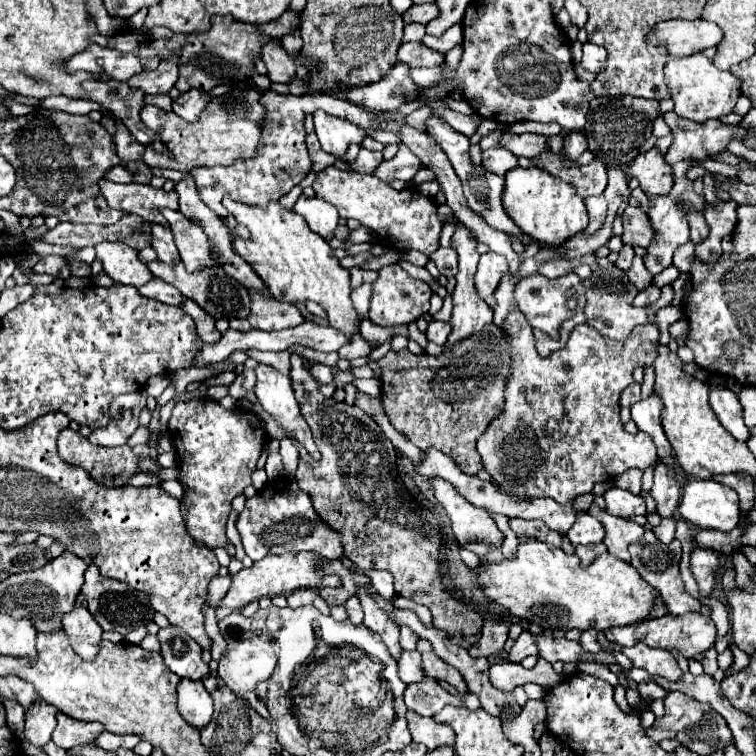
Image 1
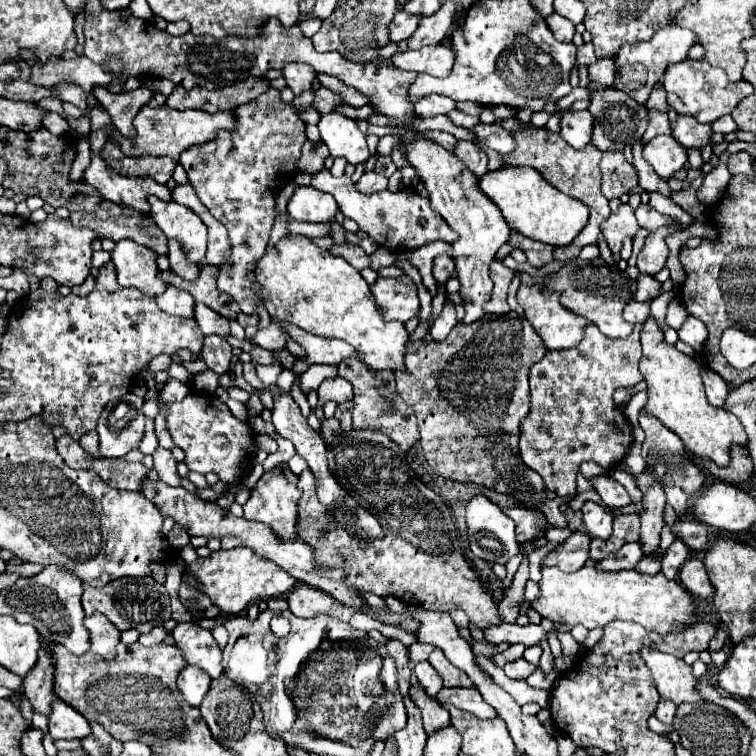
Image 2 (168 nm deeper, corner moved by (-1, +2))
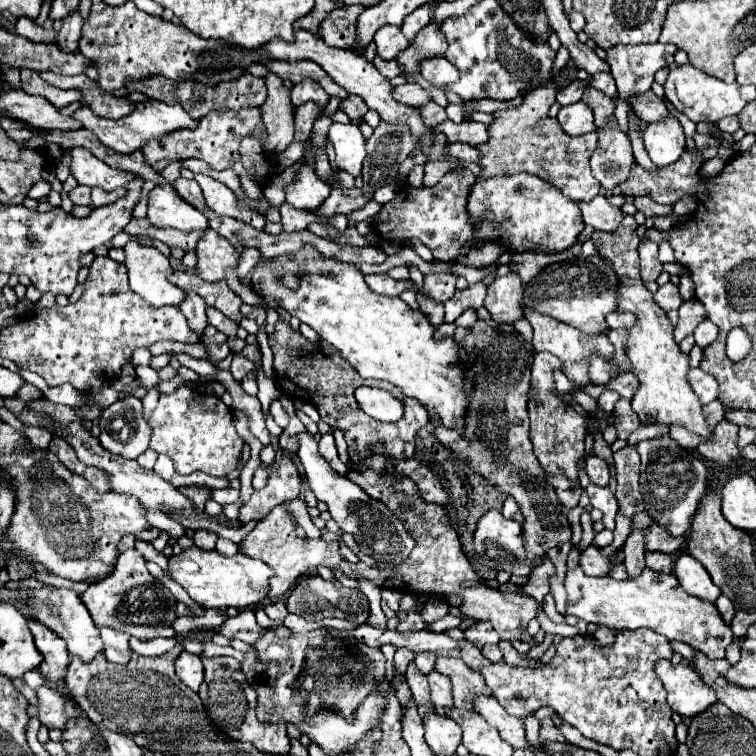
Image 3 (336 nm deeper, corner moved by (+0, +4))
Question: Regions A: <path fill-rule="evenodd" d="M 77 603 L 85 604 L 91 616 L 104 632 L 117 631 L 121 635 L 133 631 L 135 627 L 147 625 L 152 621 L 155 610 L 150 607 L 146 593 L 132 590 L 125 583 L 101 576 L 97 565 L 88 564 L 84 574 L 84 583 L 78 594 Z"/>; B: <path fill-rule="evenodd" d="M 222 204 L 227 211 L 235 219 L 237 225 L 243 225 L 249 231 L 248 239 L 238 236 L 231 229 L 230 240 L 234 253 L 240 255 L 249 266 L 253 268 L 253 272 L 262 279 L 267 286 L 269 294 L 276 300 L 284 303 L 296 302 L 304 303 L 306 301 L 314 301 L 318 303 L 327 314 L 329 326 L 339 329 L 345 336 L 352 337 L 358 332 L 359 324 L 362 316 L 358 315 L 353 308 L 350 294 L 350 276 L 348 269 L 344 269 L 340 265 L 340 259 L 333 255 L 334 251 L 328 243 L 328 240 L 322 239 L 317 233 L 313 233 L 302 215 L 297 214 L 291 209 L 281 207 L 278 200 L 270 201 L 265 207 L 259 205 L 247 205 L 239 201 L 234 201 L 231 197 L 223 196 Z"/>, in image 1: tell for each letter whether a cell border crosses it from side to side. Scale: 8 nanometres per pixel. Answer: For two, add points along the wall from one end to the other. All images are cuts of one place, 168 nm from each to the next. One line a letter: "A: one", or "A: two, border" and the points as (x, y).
A: one
B: one

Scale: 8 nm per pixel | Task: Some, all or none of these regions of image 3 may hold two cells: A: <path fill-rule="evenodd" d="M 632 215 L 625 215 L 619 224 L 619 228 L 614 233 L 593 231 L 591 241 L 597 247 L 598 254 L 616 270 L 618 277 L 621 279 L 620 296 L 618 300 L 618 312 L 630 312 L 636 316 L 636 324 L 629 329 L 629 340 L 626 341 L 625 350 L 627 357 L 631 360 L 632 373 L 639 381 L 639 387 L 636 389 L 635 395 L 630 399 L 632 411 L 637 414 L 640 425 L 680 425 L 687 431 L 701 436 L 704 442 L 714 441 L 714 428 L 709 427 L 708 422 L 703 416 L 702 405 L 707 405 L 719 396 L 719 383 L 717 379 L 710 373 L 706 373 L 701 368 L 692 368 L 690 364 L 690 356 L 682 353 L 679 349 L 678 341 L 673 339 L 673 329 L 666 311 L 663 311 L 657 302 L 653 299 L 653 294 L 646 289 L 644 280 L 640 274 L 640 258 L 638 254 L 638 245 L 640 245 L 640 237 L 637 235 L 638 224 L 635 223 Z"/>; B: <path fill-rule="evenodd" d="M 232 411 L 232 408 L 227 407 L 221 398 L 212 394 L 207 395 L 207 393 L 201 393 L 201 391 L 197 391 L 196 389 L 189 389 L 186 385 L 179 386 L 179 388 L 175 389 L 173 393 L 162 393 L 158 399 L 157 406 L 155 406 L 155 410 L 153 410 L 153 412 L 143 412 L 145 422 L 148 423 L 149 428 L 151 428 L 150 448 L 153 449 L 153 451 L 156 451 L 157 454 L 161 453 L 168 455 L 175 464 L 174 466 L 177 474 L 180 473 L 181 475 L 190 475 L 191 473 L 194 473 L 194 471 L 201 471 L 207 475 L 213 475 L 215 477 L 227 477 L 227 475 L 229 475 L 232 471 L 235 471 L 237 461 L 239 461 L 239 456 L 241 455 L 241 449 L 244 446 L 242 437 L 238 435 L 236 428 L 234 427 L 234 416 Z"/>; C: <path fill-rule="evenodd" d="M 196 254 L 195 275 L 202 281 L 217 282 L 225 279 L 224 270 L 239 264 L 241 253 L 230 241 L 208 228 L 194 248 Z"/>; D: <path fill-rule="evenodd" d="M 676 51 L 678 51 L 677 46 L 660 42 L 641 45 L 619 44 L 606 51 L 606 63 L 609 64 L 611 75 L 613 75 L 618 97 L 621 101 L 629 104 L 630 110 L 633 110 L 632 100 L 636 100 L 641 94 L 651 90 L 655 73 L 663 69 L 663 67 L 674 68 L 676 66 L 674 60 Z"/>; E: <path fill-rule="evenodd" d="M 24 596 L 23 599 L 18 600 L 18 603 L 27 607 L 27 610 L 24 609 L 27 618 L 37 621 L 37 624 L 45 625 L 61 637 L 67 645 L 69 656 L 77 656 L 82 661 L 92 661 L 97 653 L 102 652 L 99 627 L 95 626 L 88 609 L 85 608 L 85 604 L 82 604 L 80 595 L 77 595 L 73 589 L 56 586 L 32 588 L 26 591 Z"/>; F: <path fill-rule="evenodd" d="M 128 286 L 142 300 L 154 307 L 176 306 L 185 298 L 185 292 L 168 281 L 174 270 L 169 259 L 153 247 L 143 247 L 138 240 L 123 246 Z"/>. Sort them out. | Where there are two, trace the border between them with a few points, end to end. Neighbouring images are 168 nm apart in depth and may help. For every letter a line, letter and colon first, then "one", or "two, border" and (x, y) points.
A: two, border (692, 368), (687, 374), (687, 379), (702, 404)
B: one
C: one
D: one
E: one
F: one

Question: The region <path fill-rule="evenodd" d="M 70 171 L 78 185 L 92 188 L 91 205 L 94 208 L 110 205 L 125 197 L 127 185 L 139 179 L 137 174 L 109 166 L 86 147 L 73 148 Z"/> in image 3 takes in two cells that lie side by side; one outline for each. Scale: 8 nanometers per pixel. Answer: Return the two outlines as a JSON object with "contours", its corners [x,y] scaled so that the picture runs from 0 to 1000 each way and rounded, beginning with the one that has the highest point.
{"contours":[[[[114,194],[97,196],[94,200],[94,231],[103,245],[136,250],[146,254],[155,249],[168,247],[184,233],[173,228],[159,226],[126,208]]],[[[167,247],[155,249],[151,253],[140,254],[136,250],[122,249],[120,253],[120,271],[122,274],[134,274],[151,269],[157,262],[168,258]]]]}

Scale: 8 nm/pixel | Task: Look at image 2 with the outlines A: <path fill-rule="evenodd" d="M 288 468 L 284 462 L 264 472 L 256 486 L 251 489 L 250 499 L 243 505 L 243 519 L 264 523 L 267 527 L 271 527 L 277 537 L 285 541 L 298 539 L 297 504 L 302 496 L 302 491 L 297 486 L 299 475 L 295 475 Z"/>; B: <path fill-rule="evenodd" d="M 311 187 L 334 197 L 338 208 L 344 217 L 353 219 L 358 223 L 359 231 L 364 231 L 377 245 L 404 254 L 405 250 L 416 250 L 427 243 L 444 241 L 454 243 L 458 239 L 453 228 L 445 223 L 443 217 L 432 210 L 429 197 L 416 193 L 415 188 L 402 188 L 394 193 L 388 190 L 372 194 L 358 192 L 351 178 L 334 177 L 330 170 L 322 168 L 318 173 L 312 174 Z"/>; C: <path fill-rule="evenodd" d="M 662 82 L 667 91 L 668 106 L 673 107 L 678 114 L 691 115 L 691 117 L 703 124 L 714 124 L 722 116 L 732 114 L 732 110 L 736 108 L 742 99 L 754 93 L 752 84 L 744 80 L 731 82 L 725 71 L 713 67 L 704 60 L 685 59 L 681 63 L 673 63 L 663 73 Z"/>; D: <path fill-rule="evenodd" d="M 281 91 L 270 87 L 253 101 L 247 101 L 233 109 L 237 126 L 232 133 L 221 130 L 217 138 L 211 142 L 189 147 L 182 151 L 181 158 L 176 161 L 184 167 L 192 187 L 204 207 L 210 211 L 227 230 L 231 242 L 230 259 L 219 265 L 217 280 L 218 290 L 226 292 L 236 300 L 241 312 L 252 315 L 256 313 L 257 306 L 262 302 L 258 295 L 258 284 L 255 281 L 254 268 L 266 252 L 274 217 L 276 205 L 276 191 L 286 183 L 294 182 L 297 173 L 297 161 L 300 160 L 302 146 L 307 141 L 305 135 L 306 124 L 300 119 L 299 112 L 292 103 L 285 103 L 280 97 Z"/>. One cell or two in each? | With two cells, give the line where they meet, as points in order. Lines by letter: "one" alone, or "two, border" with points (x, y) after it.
A: one
B: one
C: one
D: one

